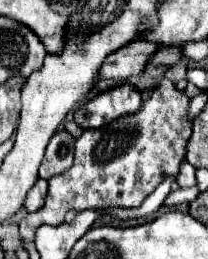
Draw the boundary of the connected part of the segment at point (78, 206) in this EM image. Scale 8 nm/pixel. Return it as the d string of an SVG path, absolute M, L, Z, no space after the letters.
M162 76L138 112L120 116L102 128L84 130L74 144L72 168L50 178L44 206L20 220L20 240L34 242L36 228L44 224L62 224L68 210L82 212L106 206L140 206L160 182L178 174L180 162L186 156L186 142L192 134L188 104L188 96Z

